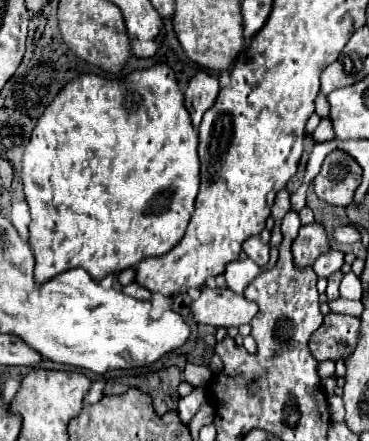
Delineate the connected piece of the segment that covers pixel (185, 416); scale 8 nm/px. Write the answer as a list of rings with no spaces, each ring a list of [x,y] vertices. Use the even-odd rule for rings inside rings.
[[[198,387],[198,389],[194,389],[190,395],[186,395],[186,397],[180,397],[180,403],[178,403],[178,415],[180,415],[180,419],[188,425],[190,423],[190,419],[196,415],[196,411],[198,411],[198,407],[204,403],[204,399],[206,399],[206,389],[204,387]]]

